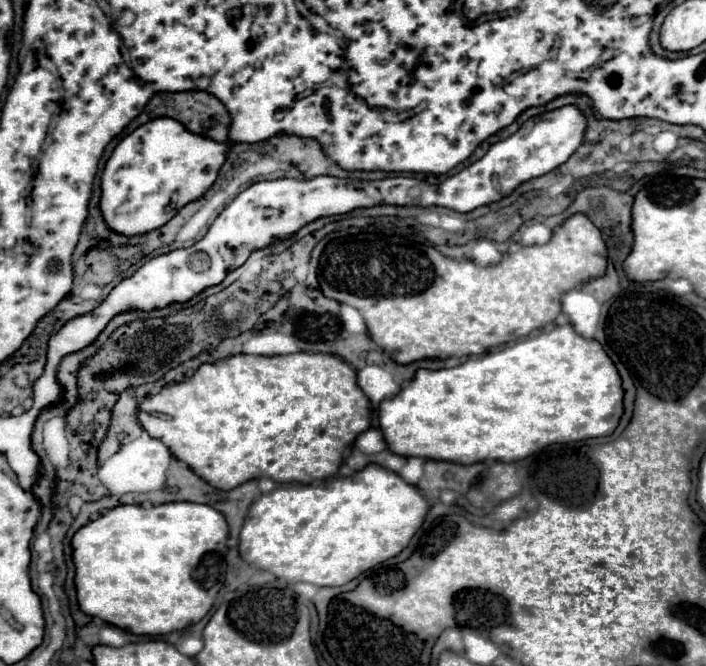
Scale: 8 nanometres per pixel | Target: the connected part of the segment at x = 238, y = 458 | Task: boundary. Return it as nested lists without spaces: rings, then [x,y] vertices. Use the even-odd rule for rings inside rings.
[[[292,353],[292,355],[276,355],[276,357],[264,357],[264,355],[232,355],[226,361],[218,363],[204,363],[198,367],[198,371],[192,375],[190,381],[174,383],[164,387],[158,395],[150,395],[146,401],[140,405],[140,421],[142,427],[150,437],[160,439],[176,459],[184,461],[186,465],[192,467],[192,471],[208,481],[216,489],[234,489],[250,479],[260,479],[260,477],[270,477],[276,483],[312,483],[312,481],[322,481],[328,477],[334,477],[344,463],[344,451],[346,447],[350,449],[356,441],[356,437],[364,431],[370,429],[372,423],[372,405],[370,399],[364,395],[364,391],[358,387],[358,377],[356,369],[348,365],[344,359],[336,355],[326,355],[326,353]]]

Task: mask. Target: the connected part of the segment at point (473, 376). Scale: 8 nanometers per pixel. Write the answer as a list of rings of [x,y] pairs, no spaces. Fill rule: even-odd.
[[[558,325],[548,333],[542,331],[538,337],[520,339],[502,351],[482,355],[482,359],[468,357],[454,369],[420,369],[408,387],[378,407],[380,429],[392,453],[460,465],[474,465],[486,459],[512,463],[554,443],[608,437],[618,427],[622,415],[624,389],[614,361],[596,339],[578,335],[570,325]]]

